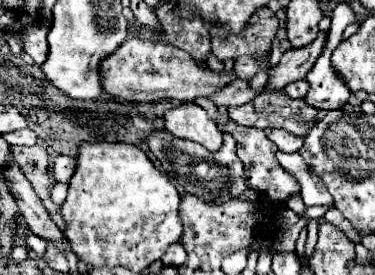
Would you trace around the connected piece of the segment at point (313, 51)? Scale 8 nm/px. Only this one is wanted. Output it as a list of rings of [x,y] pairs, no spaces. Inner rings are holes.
[[[320,33],[320,39],[316,39],[312,45],[302,47],[302,49],[288,49],[280,63],[272,69],[268,69],[268,81],[266,81],[266,91],[274,91],[274,89],[284,89],[288,83],[296,81],[296,79],[304,79],[306,73],[312,69],[312,65],[316,63],[320,49],[324,47],[324,39],[326,33]]]

